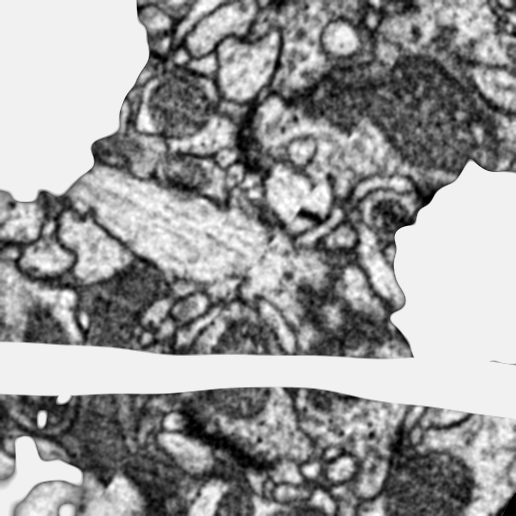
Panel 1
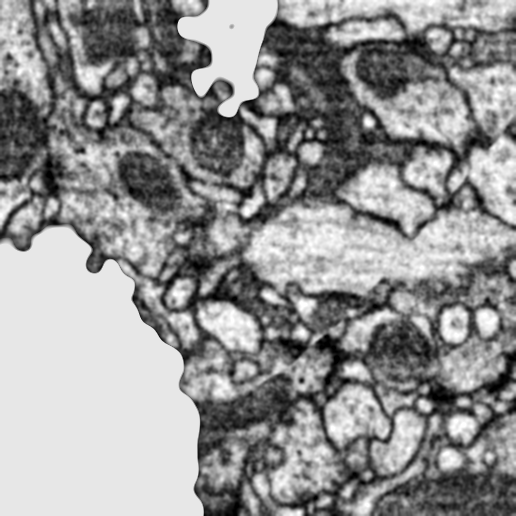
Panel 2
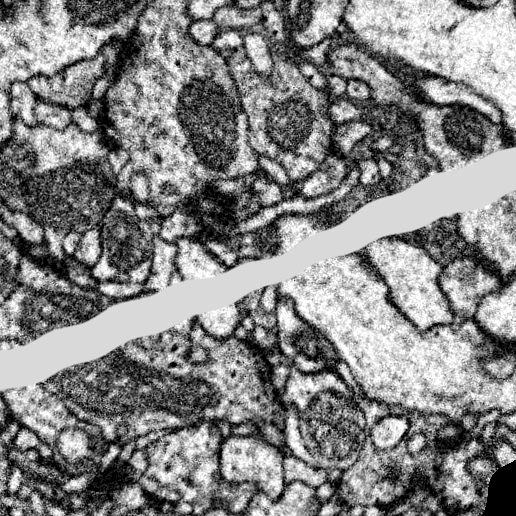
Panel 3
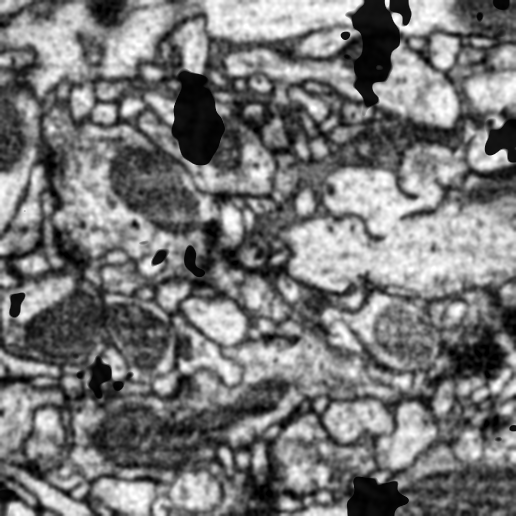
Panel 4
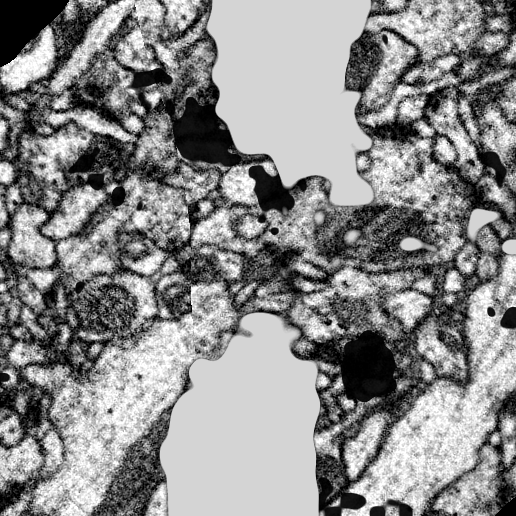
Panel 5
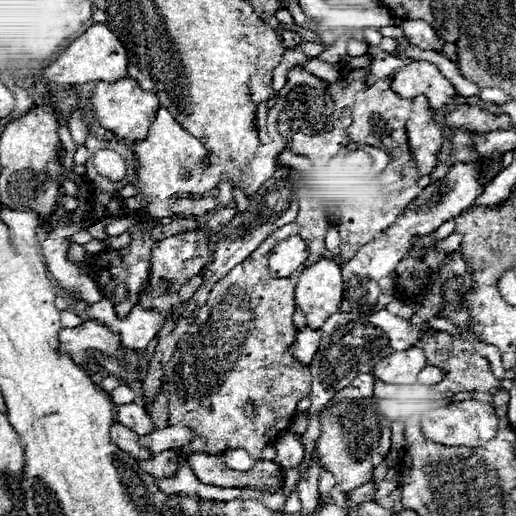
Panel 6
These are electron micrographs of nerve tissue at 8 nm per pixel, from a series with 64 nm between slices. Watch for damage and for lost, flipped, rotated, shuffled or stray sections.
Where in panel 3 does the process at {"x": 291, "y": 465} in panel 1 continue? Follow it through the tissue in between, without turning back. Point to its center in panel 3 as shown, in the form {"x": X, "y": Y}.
{"x": 255, "y": 45}

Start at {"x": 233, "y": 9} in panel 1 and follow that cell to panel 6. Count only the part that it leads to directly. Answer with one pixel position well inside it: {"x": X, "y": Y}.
{"x": 423, "y": 77}

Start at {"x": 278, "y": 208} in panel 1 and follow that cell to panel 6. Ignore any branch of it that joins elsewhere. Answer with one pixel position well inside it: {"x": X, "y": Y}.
{"x": 318, "y": 292}

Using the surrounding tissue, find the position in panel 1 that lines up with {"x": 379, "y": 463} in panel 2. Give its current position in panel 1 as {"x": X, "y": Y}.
{"x": 244, "y": 11}

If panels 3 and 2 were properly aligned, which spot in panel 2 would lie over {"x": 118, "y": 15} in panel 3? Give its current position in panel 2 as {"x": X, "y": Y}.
{"x": 26, "y": 148}

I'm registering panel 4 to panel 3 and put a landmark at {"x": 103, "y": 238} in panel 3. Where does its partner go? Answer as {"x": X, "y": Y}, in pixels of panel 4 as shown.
{"x": 119, "y": 340}

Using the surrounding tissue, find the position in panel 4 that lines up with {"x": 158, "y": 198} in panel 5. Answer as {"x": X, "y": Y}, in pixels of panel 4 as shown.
{"x": 289, "y": 372}

